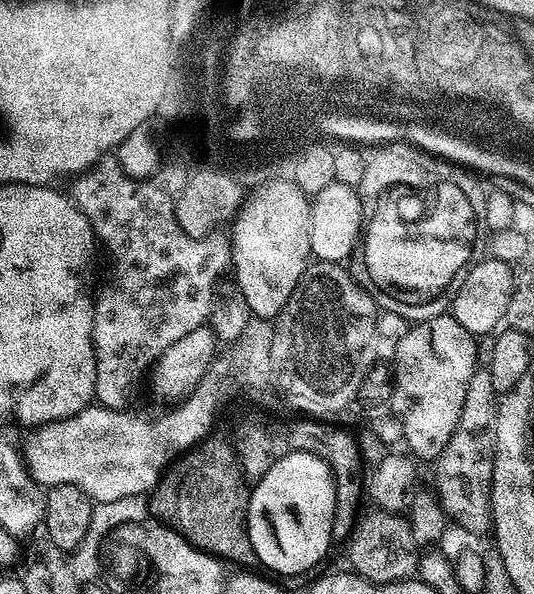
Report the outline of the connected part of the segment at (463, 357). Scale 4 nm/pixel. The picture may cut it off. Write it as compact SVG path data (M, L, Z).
M444 313L436 317L436 319L424 319L416 322L410 329L406 336L398 340L394 344L395 347L395 363L393 362L393 376L394 376L394 391L389 402L390 409L395 410L395 415L399 418L399 423L403 426L403 439L407 442L406 450L411 452L418 460L431 459L431 461L438 460L439 454L443 452L445 447L449 445L449 439L453 437L457 429L457 423L461 417L461 405L465 405L465 389L469 389L469 377L473 377L473 373L477 369L475 363L479 359L479 351L475 348L477 343L476 336L471 335L466 329L455 320L450 313Z

